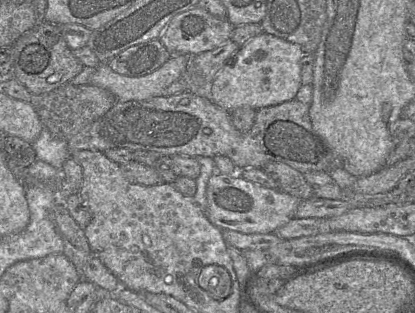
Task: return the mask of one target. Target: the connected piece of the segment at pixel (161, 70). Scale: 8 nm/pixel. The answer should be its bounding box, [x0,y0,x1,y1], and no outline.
[89,53,192,101]

